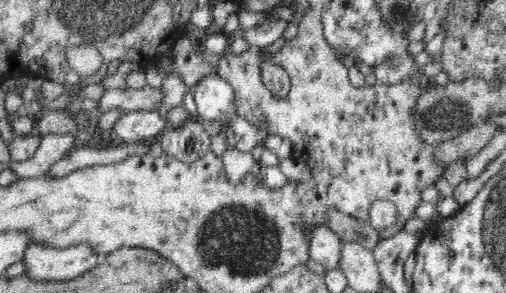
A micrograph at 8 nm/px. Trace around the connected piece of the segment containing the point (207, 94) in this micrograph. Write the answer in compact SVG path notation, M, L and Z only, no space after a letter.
M218 74L206 75L192 88L197 114L200 120L220 120L230 125L236 117L235 91Z

